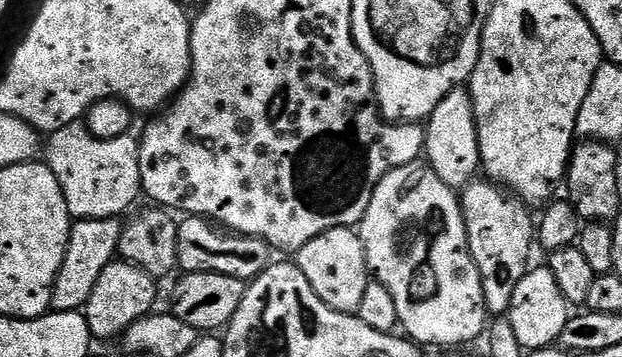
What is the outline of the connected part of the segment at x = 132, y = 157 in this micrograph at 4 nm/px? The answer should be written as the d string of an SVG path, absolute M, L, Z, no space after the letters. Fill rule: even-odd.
M78 121L51 131L47 138L48 147L45 150L43 147L42 158L50 168L50 172L54 172L54 180L58 180L62 188L68 214L74 220L121 217L122 212L126 211L138 196L141 197L143 186L141 184L140 143L135 135L129 133L115 140L98 140L83 121Z

